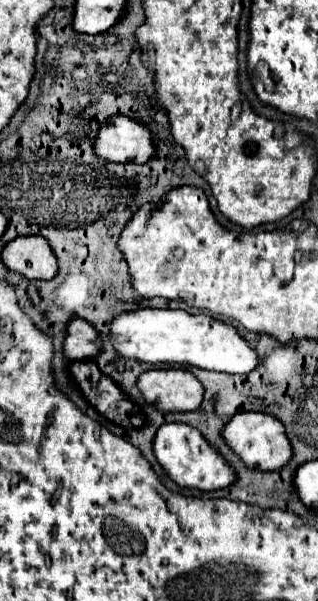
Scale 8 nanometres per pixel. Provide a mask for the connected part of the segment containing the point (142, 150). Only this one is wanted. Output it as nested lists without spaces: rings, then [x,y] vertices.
[[[111,117],[99,129],[95,153],[105,161],[145,163],[155,157],[153,133],[131,117]]]

